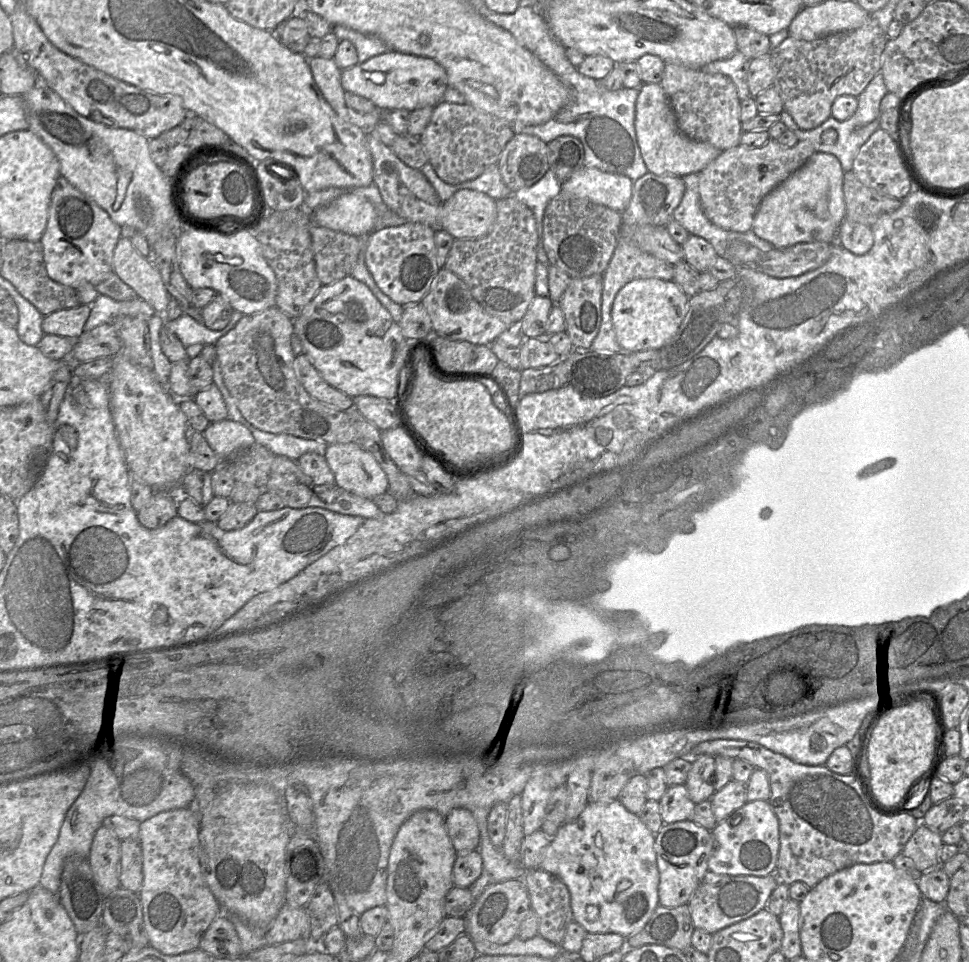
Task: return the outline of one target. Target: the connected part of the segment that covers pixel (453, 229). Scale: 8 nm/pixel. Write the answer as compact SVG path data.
M461 189L443 202L440 228L454 239L477 239L490 232L496 216L496 200L482 192Z

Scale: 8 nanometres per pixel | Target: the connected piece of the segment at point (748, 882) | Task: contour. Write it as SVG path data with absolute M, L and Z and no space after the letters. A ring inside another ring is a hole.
M708 870L688 903L694 927L712 935L732 924L746 920L766 908L769 897L779 882L776 875L730 876Z

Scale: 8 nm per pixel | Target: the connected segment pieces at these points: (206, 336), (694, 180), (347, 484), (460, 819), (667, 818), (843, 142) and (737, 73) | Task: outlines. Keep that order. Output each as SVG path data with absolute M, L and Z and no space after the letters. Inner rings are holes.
M234 310L229 323L222 330L210 330L204 323L196 321L185 313L175 320L166 320L166 322L168 328L186 348L193 344L215 345L218 339L233 329L243 316L243 313Z
M699 173L683 176L686 186L680 204L673 211L672 219L682 225L691 235L707 240L718 256L723 257L729 243L747 242L763 251L773 247L771 243L756 236L750 229L745 233L726 231L713 224L704 214L699 196Z
M358 443L328 445L324 457L338 487L368 499L387 492L386 474Z
M455 808L444 817L445 826L457 853L478 850L480 831L472 813L465 808Z
M685 784L668 786L659 801L664 824L691 820L695 803L690 799Z
M879 71L863 90L863 92L857 97L858 106L856 112L845 121L838 121L830 116L826 121L824 121L816 128L811 130L802 130L795 123L790 114L785 110L781 112L780 120L789 130L795 133L798 141L809 141L813 145L816 152L823 152L834 155L839 160L845 173L852 170L853 161L859 149L866 143L871 135L879 129L881 115L880 102L887 94L887 92L888 90L885 86L883 76ZM828 129L834 129L838 133L838 139L834 144L826 144L822 140L822 134Z
M737 50L731 57L713 61L701 69L706 73L722 74L730 78L736 87L739 99L742 101L751 96L747 83L749 61Z

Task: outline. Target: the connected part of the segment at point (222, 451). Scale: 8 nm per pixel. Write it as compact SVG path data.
M229 419L210 423L202 434L220 460L255 443L252 433L244 425Z

